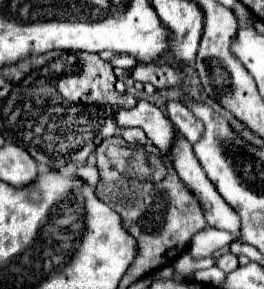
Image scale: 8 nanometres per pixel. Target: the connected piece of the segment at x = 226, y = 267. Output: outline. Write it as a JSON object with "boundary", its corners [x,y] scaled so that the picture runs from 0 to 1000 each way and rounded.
{"boundary":[[[852,875],[852,882],[837,882],[822,896],[822,924],[837,924],[852,945],[875,945],[875,938],[890,938],[905,924],[905,903],[898,903],[898,889],[883,875]]]}

